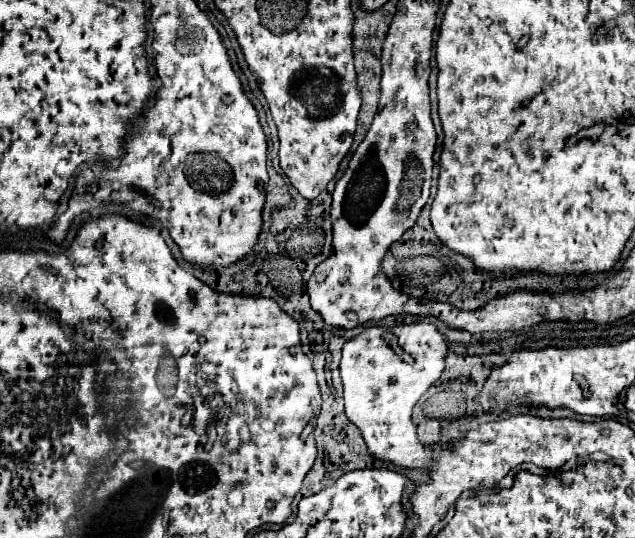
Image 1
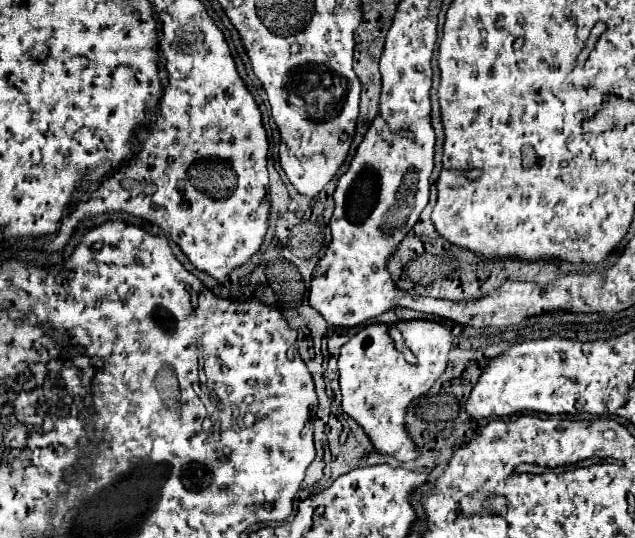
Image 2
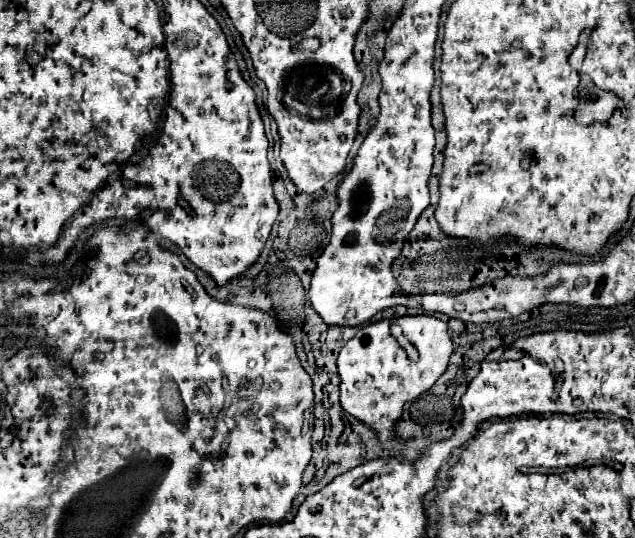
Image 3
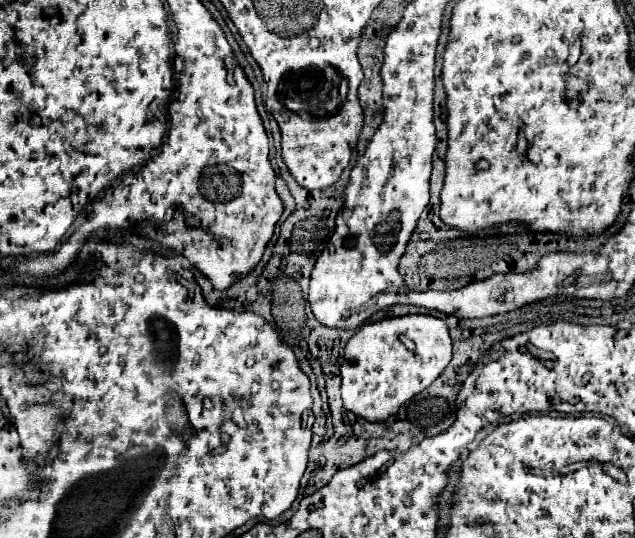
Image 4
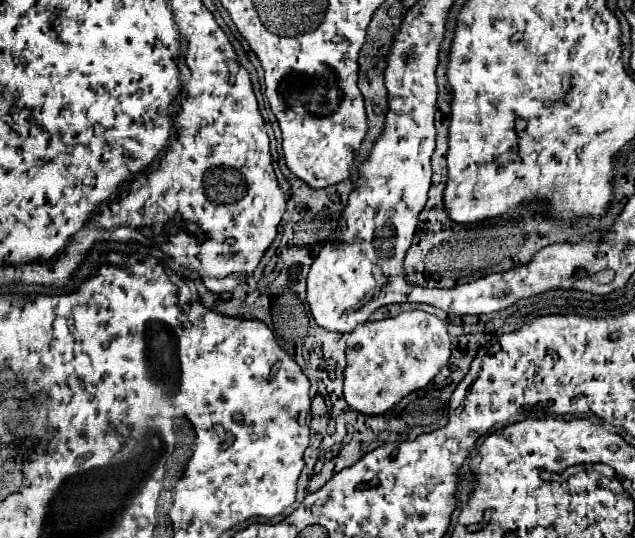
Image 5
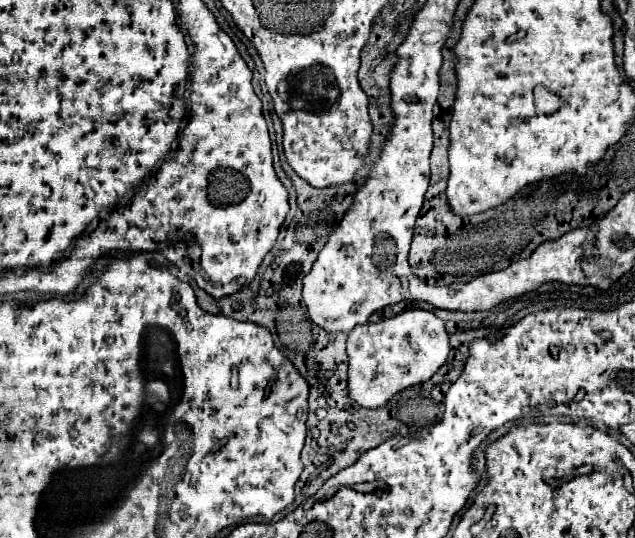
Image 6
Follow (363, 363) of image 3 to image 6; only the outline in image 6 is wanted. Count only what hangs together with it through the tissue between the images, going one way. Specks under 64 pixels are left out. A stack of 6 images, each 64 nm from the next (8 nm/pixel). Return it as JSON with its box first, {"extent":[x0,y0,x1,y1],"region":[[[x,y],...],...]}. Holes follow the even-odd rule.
{"extent":[348,310,448,408],"region":[[[406,310],[376,324],[356,326],[348,334],[348,396],[362,408],[382,408],[400,390],[430,380],[448,352],[444,322],[426,310]]]}

